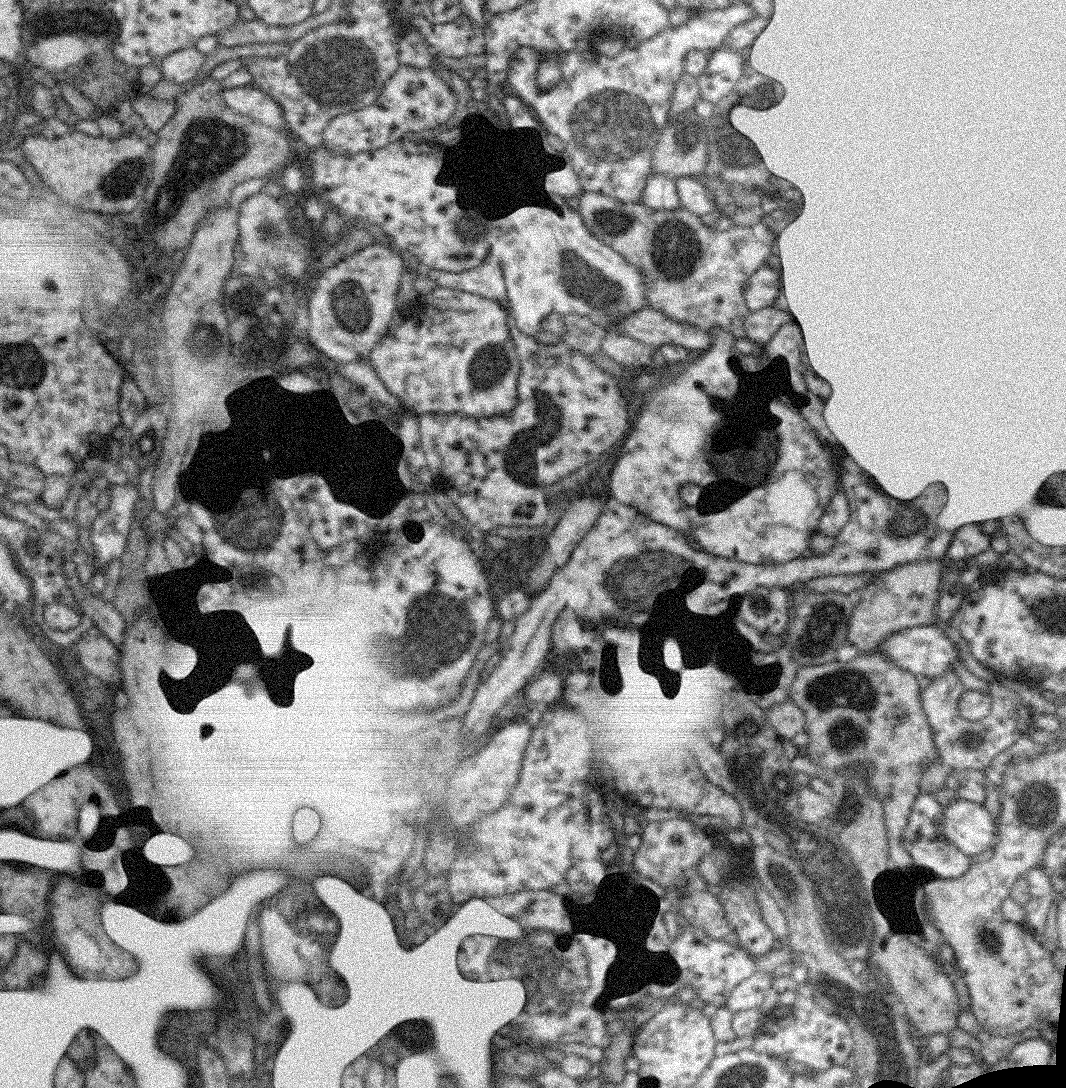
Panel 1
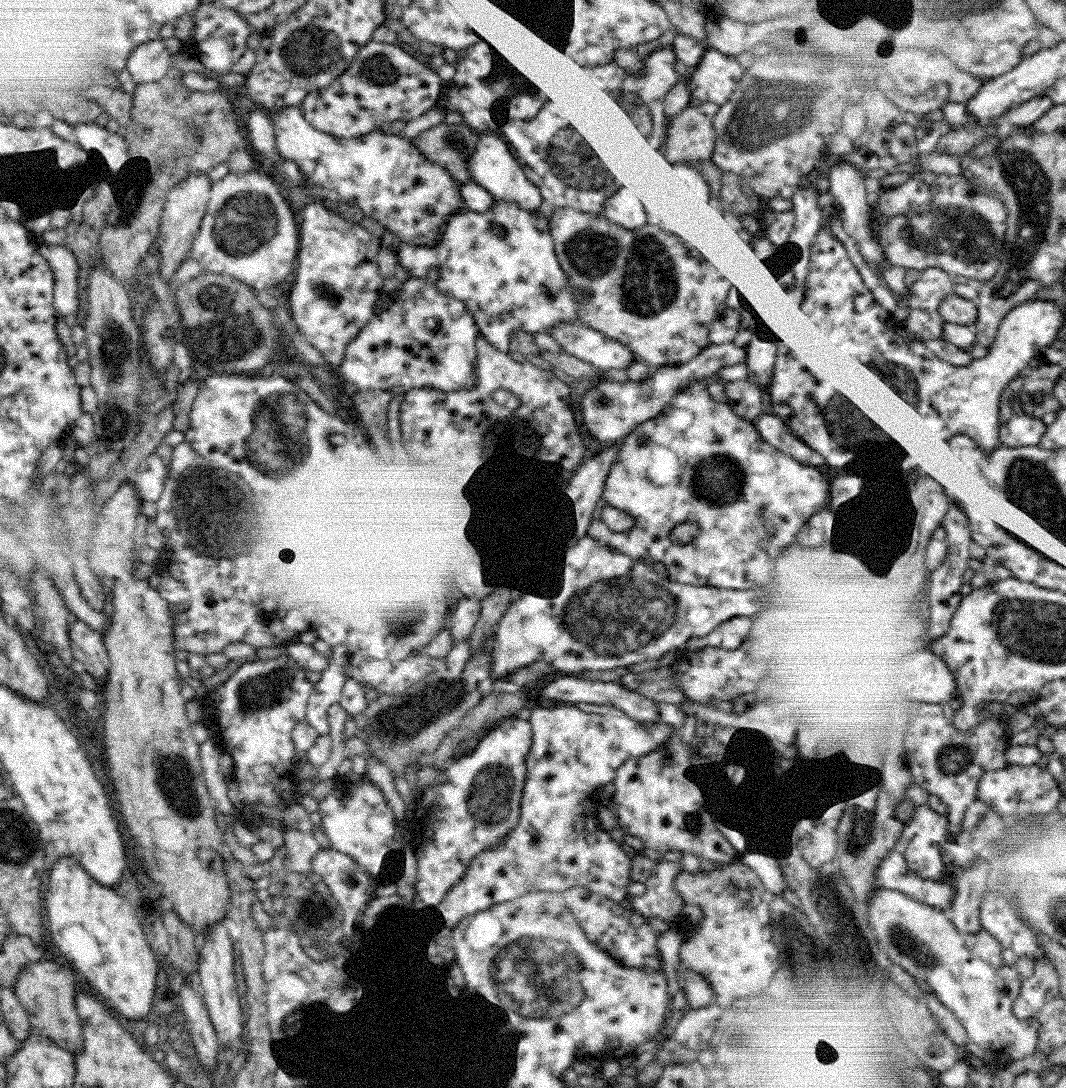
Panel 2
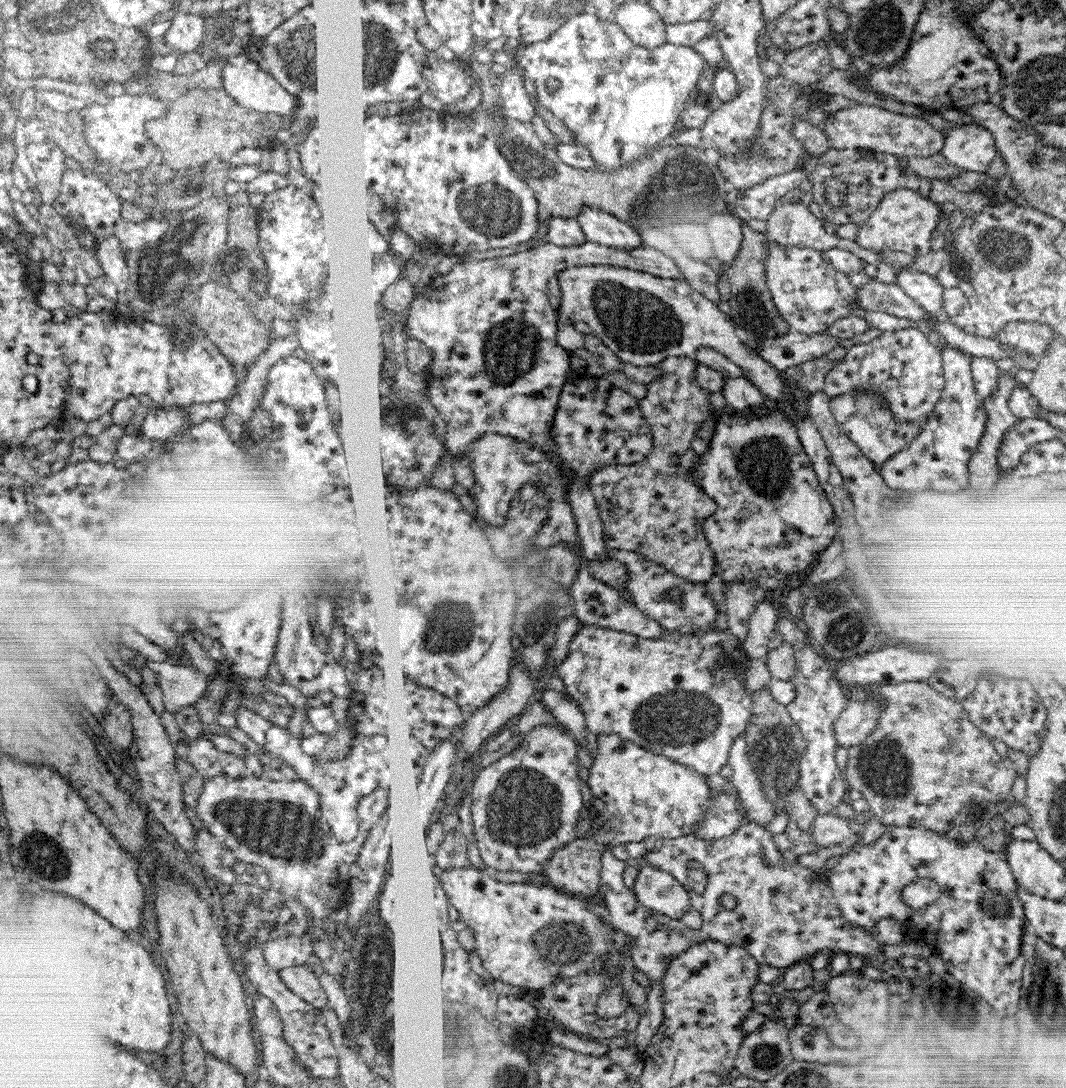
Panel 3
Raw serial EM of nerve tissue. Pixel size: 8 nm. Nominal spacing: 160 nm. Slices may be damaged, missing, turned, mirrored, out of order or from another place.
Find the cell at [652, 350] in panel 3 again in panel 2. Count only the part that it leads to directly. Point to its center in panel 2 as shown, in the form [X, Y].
[512, 282]

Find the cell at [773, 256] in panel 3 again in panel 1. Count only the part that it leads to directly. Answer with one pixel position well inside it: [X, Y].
[763, 288]

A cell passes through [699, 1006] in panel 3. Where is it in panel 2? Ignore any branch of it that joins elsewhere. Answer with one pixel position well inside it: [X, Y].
[679, 1084]

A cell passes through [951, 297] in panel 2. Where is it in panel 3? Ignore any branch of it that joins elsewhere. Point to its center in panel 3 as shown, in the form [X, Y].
[1032, 338]

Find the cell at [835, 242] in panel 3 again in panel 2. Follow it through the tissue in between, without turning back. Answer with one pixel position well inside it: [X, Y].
[639, 286]

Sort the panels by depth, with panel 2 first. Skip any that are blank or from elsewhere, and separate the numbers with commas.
2, 1, 3

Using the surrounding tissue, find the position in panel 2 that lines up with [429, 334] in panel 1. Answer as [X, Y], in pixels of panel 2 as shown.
[402, 320]

